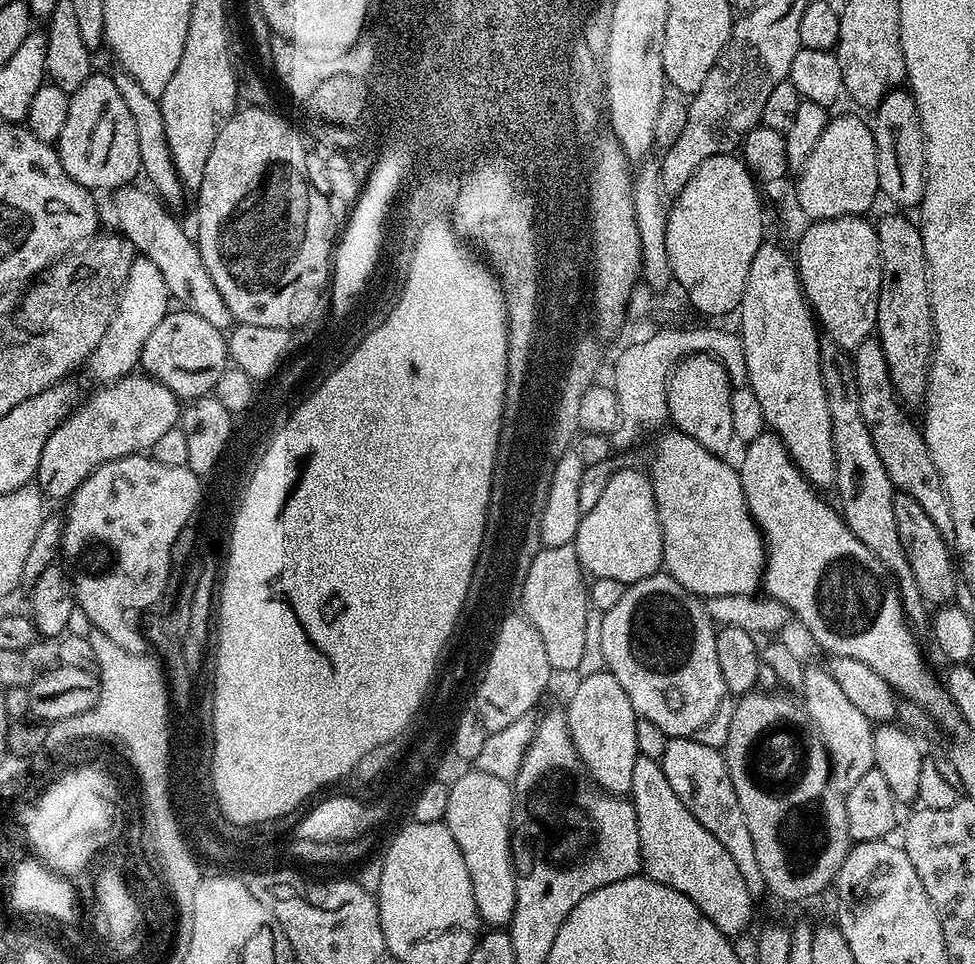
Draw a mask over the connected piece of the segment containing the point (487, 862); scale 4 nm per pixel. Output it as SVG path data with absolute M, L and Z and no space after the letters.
M469 770L465 776L451 781L448 793L450 802L446 802L443 823L447 824L450 834L454 834L462 858L466 858L466 870L470 870L470 884L474 886L474 902L480 919L488 926L507 926L512 923L516 901L516 879L512 870L512 807L516 801L513 785L502 778L494 778L494 774Z

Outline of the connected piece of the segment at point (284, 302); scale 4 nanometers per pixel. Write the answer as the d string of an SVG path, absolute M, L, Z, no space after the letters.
M249 107L233 112L222 130L218 130L218 138L214 138L214 150L206 158L202 182L194 192L194 239L233 321L291 330L304 321L317 303L318 287L327 268L334 219L325 205L325 193L312 185L308 152L299 134L278 113L271 112L270 107Z

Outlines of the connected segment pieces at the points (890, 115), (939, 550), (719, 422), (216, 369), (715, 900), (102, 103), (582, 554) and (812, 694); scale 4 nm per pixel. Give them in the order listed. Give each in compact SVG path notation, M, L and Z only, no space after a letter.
M893 90L882 98L882 102L874 109L870 123L876 157L878 158L878 182L880 192L888 200L901 204L904 208L915 209L924 199L924 131L920 125L920 115L916 109L916 100L911 91Z
M902 491L895 493L894 518L898 522L898 538L902 538L902 550L906 550L906 562L910 562L910 570L914 570L914 579L918 582L922 598L930 606L953 603L957 599L958 572L954 567L949 541L942 538L938 526L930 522L926 510L922 510L910 494Z
M699 352L680 360L668 377L667 410L671 425L714 455L729 455L736 442L730 405L732 389L728 372L716 357Z
M187 310L179 311L169 311L162 322L158 322L150 338L146 338L139 367L165 384L181 401L191 402L209 395L222 378L225 368L229 367L228 341L225 333L210 326L206 318L198 318L198 314Z
M637 755L634 771L630 777L630 786L632 787L630 799L638 814L638 842L643 875L662 886L678 890L678 894L686 894L686 898L690 898L690 902L694 902L694 906L698 906L698 910L702 910L702 914L706 914L706 918L710 918L710 922L714 922L714 926L718 926L718 930L722 930L724 936L735 938L747 933L748 923L752 920L754 900L746 890L741 872L734 866L733 859L721 842L718 842L714 835L694 818L694 814L674 794L673 787L663 773L661 761Z
M93 74L78 86L78 90L68 97L70 110L66 110L66 126L62 126L62 134L58 141L60 161L70 178L84 188L108 188L115 190L131 185L135 176L141 175L140 155L138 154L138 130L134 130L134 118L122 94L118 94L118 86L114 86L111 75L99 76Z
M621 467L606 482L606 490L581 515L574 547L580 566L592 578L618 578L625 586L655 576L664 562L662 530L652 481L636 468Z
M824 666L805 667L802 707L808 713L808 719L811 720L813 728L820 735L824 749L828 752L831 788L841 794L848 792L866 775L866 770L874 766L872 721L852 705L850 698L846 698L846 694L838 687L838 682L830 678L828 669Z

